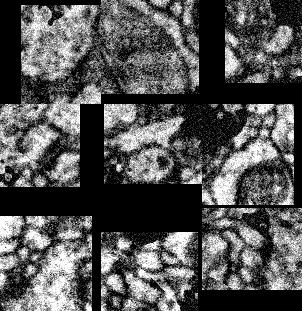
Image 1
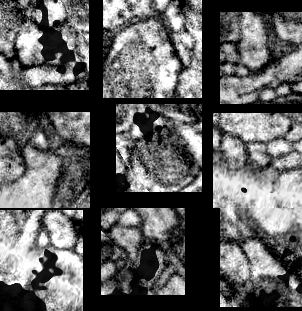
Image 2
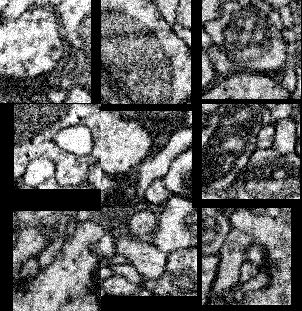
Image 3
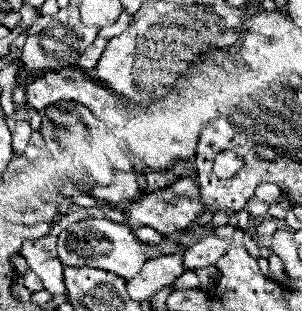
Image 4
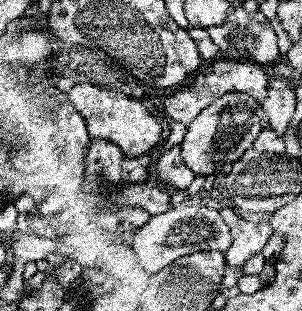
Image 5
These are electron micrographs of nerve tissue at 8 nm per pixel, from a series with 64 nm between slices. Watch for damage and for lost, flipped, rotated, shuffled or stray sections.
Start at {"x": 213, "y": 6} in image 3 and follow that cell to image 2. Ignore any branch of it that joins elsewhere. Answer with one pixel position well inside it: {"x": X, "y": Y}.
{"x": 61, "y": 231}

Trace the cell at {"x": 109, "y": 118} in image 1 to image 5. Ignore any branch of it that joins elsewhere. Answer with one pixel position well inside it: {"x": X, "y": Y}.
{"x": 111, "y": 116}

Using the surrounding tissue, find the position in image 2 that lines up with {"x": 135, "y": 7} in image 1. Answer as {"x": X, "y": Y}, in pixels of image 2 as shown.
{"x": 153, "y": 86}

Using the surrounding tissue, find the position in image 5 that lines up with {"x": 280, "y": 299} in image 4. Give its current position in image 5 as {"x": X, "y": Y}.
{"x": 21, "y": 304}

